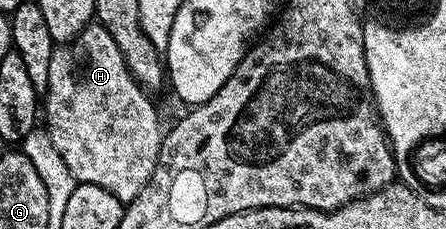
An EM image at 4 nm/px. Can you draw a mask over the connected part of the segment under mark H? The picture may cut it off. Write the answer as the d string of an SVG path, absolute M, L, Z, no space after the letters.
M98 23L86 25L69 42L56 44L53 59L49 59L49 83L41 101L42 116L47 116L45 128L53 147L69 167L76 182L96 185L112 193L121 202L129 202L149 183L159 161L164 130L159 130L159 113L138 85L121 55L121 47L113 43L113 35Z

